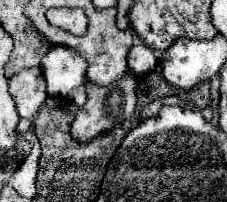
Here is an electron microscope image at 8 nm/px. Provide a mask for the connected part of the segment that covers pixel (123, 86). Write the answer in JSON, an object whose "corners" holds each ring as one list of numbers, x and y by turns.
{"corners":[[127,72,119,84,113,82,113,86,93,86,91,82,87,82,87,102,77,112,77,116,71,124,73,138,77,142,89,142,97,136,103,136,105,132,111,132,115,126,121,126,125,120,129,120,137,108,135,86,137,86,137,80,131,72]]}

